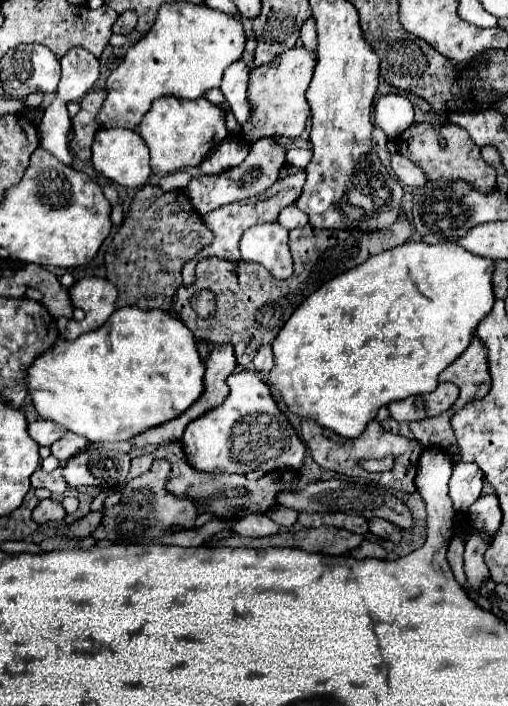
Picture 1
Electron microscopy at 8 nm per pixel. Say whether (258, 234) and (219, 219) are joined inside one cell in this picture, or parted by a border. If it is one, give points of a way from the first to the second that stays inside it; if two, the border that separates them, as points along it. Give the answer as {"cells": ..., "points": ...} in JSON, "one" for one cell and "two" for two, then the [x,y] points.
{"cells":"two","points":[[241,260],[240,240],[242,239],[242,236],[245,234],[245,231],[247,229],[250,229],[253,225],[278,222]]}

